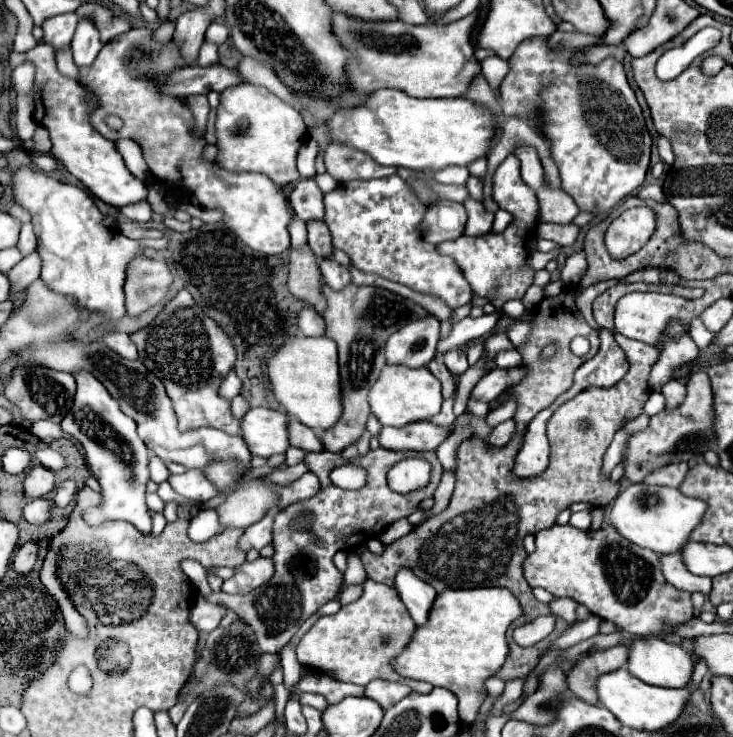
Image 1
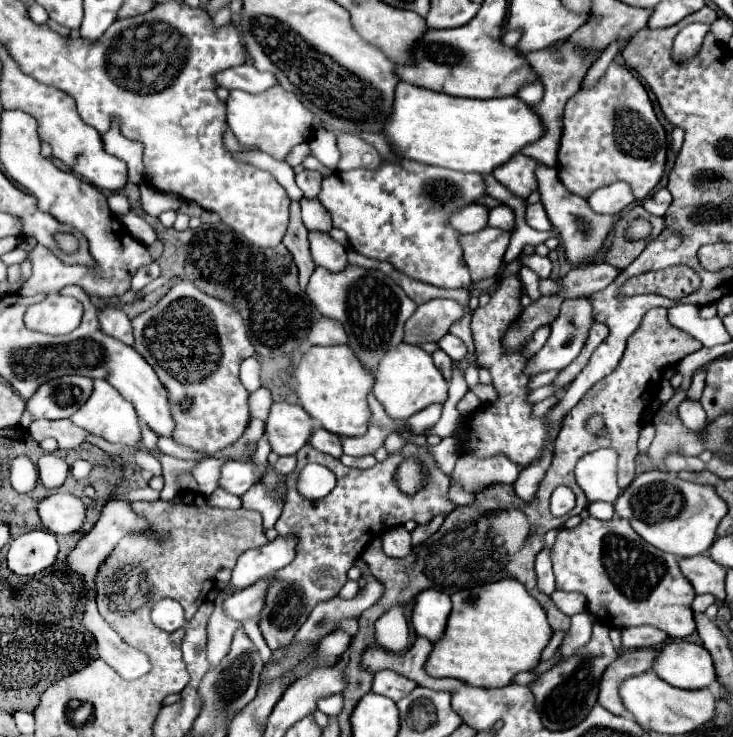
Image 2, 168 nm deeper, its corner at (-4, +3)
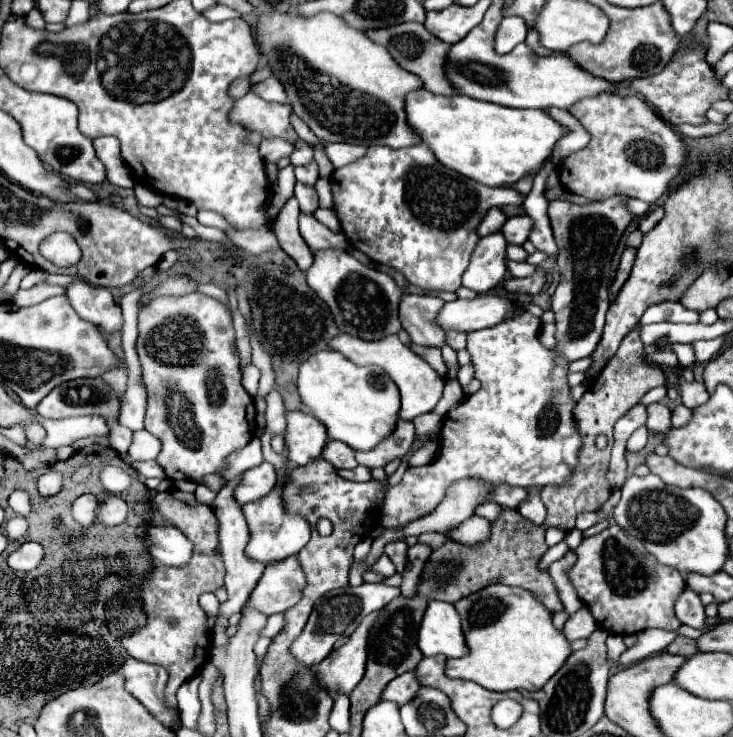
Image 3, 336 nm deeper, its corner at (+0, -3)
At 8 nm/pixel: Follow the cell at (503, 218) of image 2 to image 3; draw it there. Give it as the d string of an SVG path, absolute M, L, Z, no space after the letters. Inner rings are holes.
M515 216L515 218L509 218L503 226L503 234L507 238L507 244L523 244L529 234L533 230L533 220L529 216Z

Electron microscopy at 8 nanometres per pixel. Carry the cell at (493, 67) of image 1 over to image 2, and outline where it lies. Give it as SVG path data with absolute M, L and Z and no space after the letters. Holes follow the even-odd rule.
M537 78L533 84L525 84L523 88L519 88L519 92L517 92L515 96L517 96L519 100L527 102L527 104L539 102L539 100L543 98L543 84L541 84L541 80Z

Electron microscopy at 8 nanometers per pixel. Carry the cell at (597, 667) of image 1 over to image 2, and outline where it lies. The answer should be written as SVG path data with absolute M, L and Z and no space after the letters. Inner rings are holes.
M637 648L637 650L621 652L619 658L613 664L609 664L609 668L603 672L603 676L599 680L597 704L601 704L603 708L607 708L613 714L627 716L627 710L623 708L623 704L619 700L617 688L625 678L651 670L655 656L657 656L655 648Z

